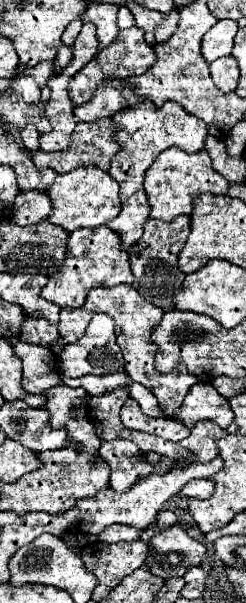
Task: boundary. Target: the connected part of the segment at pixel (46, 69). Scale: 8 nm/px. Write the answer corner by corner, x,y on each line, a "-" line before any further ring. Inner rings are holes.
43,61
43,63
35,65
35,67
23,67
23,65
19,65
17,73
33,75
33,77
39,81
39,85
45,85
47,79
53,77
53,61

